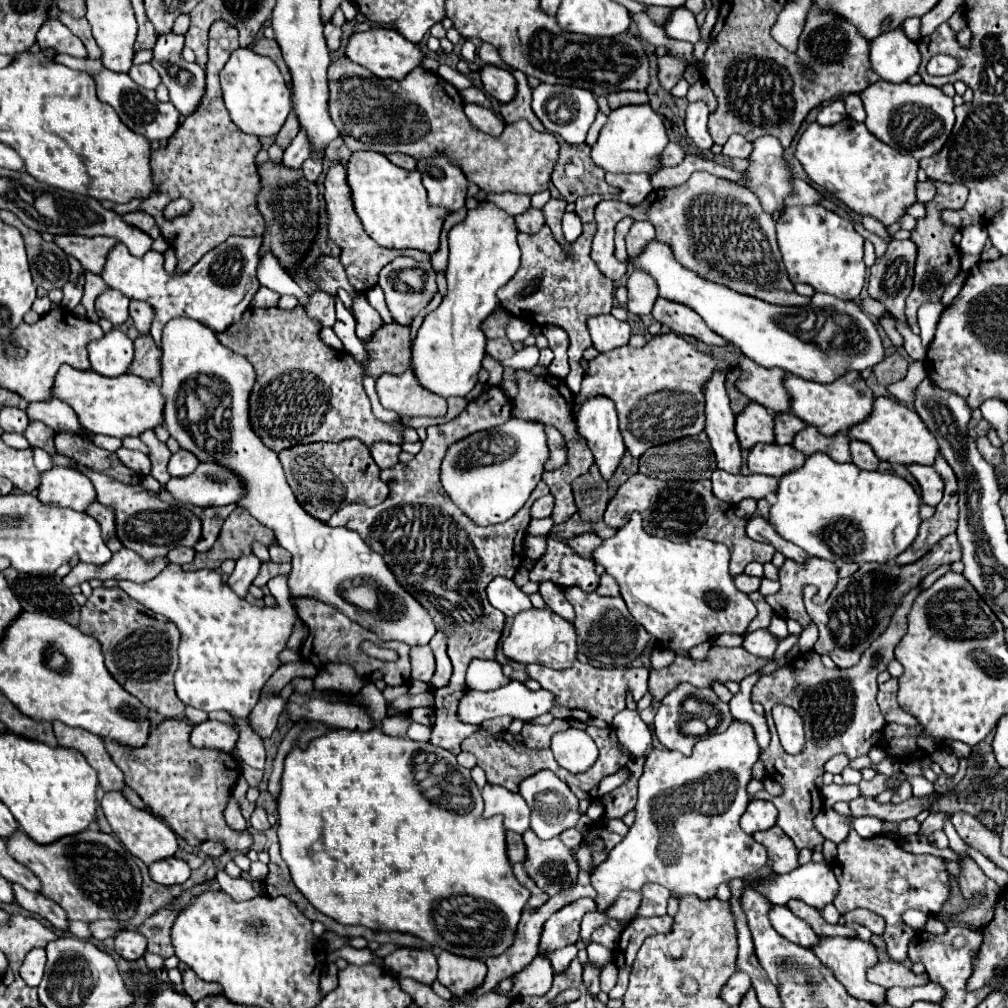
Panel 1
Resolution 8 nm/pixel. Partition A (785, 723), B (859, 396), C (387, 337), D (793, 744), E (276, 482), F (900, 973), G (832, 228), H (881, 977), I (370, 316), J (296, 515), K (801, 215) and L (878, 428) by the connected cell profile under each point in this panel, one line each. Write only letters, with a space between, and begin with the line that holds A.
A D
B
C
E J
F H
G K
I
L

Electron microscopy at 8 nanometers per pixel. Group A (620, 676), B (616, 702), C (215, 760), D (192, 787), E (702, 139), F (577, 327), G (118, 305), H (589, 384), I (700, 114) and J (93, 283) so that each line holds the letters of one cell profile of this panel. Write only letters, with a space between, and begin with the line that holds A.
A B
C D
E I
F
G
H
J

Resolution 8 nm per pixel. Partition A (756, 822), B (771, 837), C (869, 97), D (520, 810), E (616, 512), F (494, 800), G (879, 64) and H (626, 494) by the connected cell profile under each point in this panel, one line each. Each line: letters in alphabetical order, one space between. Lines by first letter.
A
B
C
D F
E H
G

